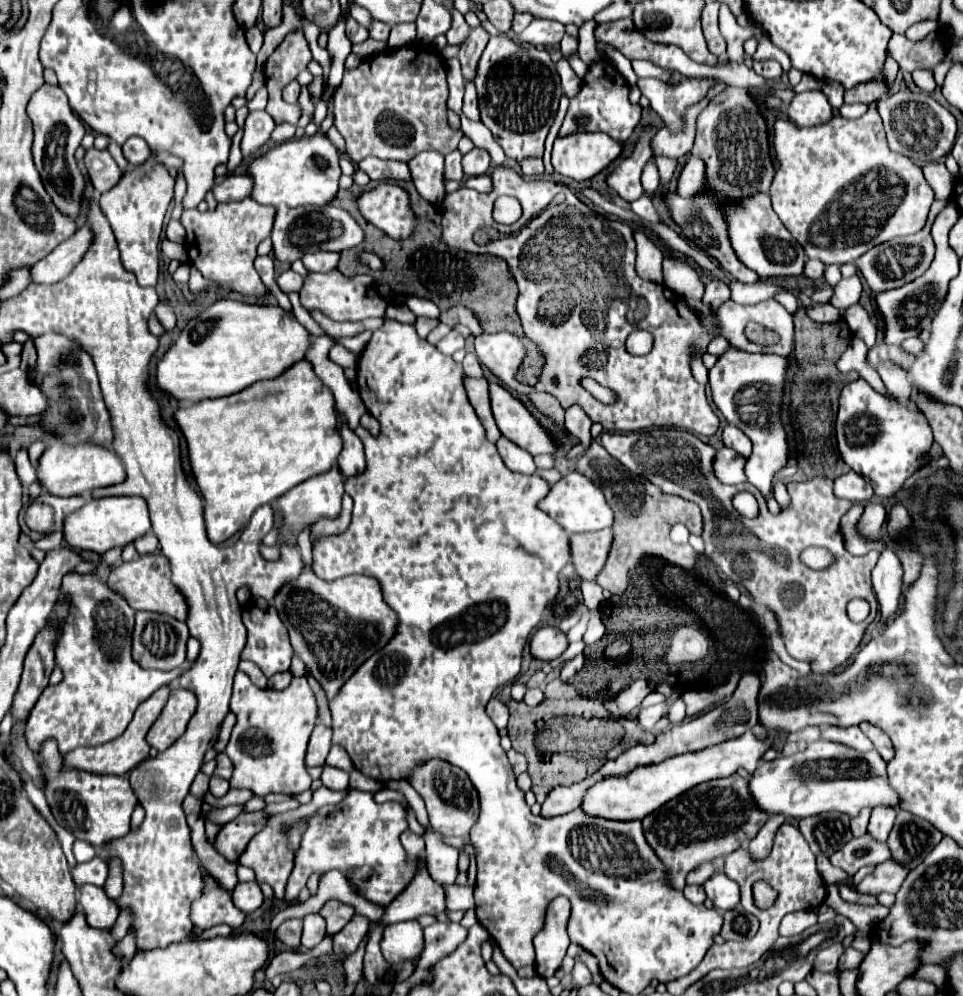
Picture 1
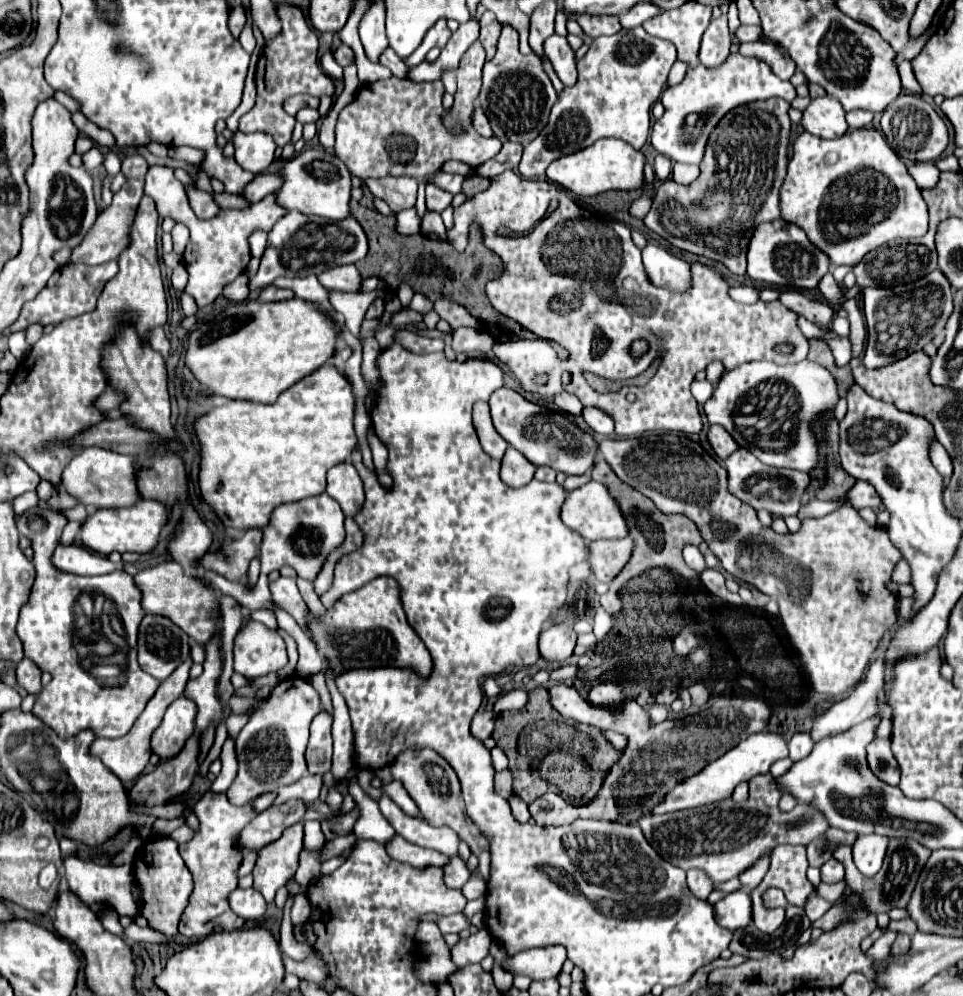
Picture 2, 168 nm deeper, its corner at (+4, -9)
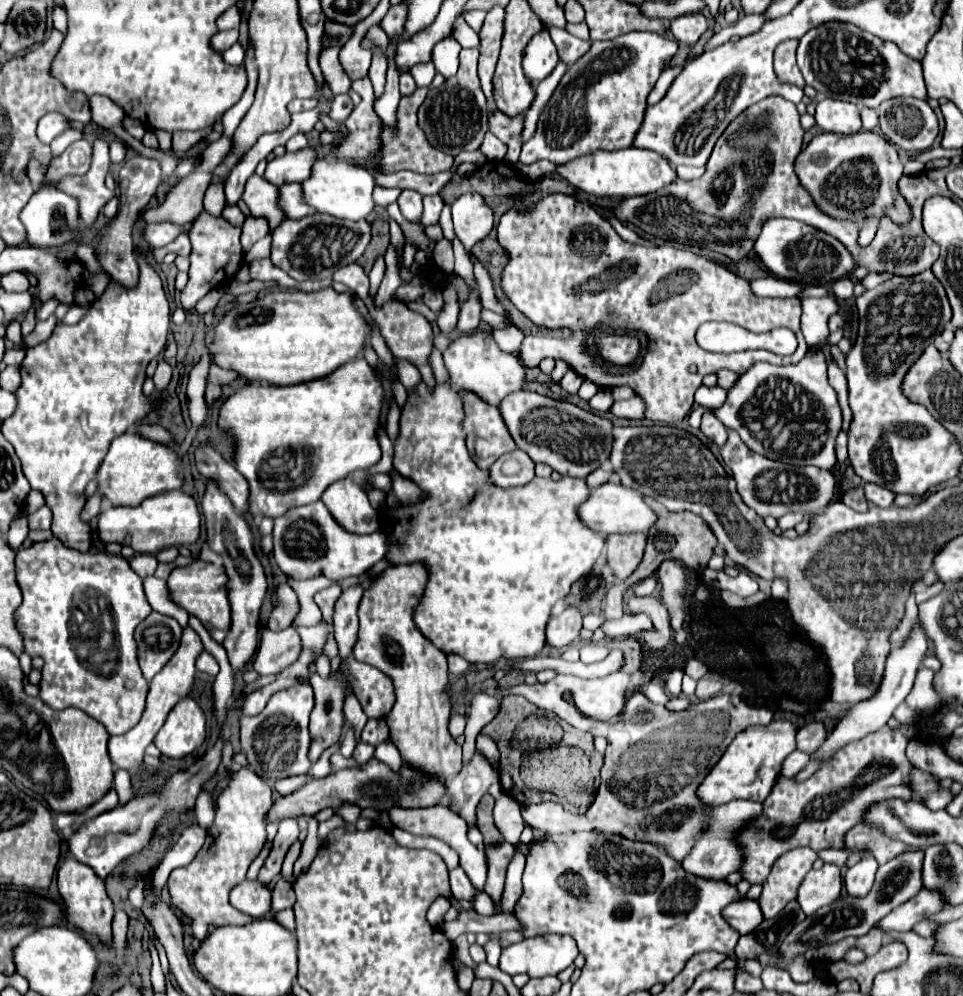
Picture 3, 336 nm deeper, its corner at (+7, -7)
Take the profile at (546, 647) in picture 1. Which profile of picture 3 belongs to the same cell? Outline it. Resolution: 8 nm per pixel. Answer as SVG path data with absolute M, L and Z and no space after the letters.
M570 607L564 609L558 617L552 617L546 625L546 643L556 647L556 649L564 649L570 643L578 641L582 629L582 617L578 613L578 609Z

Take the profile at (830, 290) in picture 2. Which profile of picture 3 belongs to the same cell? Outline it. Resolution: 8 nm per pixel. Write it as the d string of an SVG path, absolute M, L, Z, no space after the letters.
M848 277L838 279L836 283L830 285L830 293L838 299L838 301L848 301L852 297L852 289L854 289L854 281Z

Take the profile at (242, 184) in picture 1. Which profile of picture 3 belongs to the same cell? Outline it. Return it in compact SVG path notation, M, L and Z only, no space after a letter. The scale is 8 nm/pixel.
M306 147L296 153L286 153L284 157L274 157L268 161L264 179L276 187L284 183L300 183L310 175L312 163L314 163L314 149Z

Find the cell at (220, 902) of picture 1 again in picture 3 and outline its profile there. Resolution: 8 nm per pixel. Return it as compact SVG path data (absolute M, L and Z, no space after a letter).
M242 767L234 773L228 785L216 795L214 809L216 817L212 827L208 829L208 841L198 851L196 859L186 865L178 867L168 877L168 891L172 907L184 913L190 919L194 937L202 942L209 933L210 925L244 925L250 923L252 917L234 909L228 903L228 893L232 887L246 879L246 871L254 857L262 851L266 841L266 813L272 805L272 789L260 779L250 767Z

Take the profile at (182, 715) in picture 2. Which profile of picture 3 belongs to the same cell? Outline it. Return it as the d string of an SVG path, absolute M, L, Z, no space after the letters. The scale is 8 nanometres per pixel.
M184 697L158 731L154 745L164 757L180 759L202 745L206 737L204 711L192 697Z

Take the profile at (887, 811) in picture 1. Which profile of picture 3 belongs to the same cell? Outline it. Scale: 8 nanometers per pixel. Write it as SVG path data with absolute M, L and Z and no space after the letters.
M862 849L862 851L864 851L862 859L854 867L850 867L844 877L846 889L854 897L862 897L870 891L870 887L874 883L874 873L878 869L878 861L874 859L874 855L868 849Z

